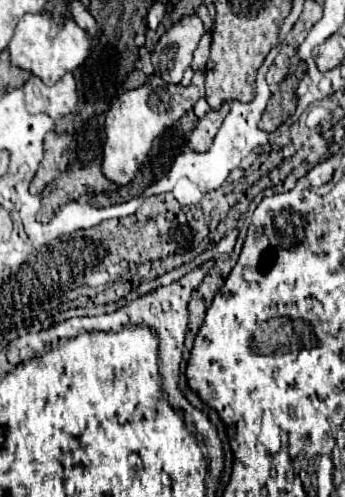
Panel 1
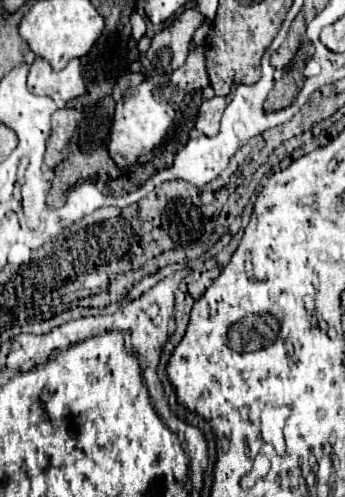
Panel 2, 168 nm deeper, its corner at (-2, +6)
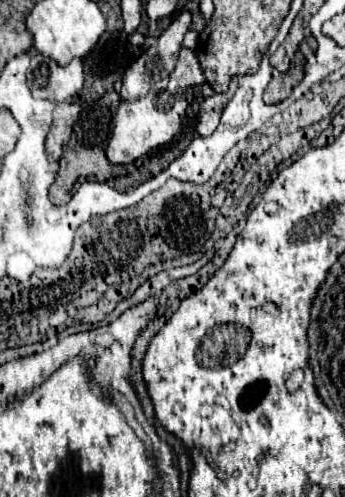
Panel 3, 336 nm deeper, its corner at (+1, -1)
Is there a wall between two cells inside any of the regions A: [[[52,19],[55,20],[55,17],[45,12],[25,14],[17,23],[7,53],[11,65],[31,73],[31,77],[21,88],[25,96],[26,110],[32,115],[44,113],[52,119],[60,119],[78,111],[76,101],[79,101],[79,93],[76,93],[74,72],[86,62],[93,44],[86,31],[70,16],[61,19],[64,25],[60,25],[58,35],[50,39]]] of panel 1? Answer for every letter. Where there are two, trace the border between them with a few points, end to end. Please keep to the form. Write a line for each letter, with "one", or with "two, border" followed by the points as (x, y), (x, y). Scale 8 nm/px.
A: two, border (73, 73), (67, 71), (56, 82), (49, 85), (45, 84), (34, 74), (31, 75)

